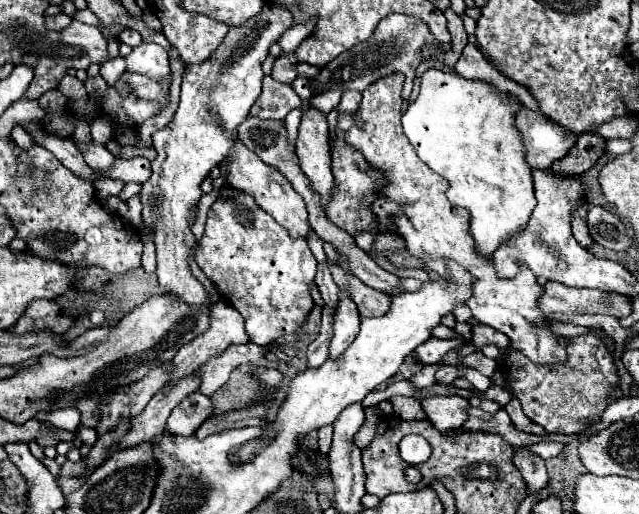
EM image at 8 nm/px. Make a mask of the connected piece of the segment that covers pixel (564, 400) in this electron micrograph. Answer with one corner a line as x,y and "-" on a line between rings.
593,327
587,335
569,339
567,363
559,365
535,365
519,353
511,353
503,367
517,399
523,405
523,413
547,433
583,433
583,419
595,421
609,405
607,395
619,381
613,351
607,347
601,335
601,327

